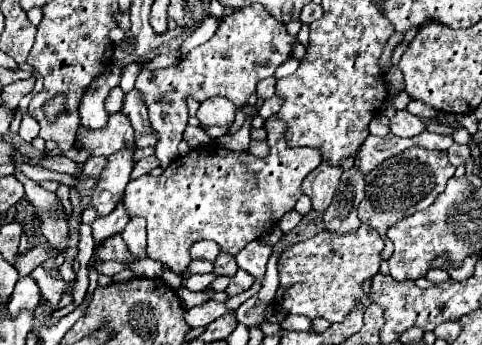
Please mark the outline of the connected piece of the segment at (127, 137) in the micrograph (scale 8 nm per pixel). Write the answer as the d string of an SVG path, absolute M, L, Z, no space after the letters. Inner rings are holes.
M123 112L109 114L109 122L105 128L91 130L85 126L77 128L75 146L81 150L89 150L91 156L111 156L113 152L121 152L123 148L133 148L133 128L129 118Z

